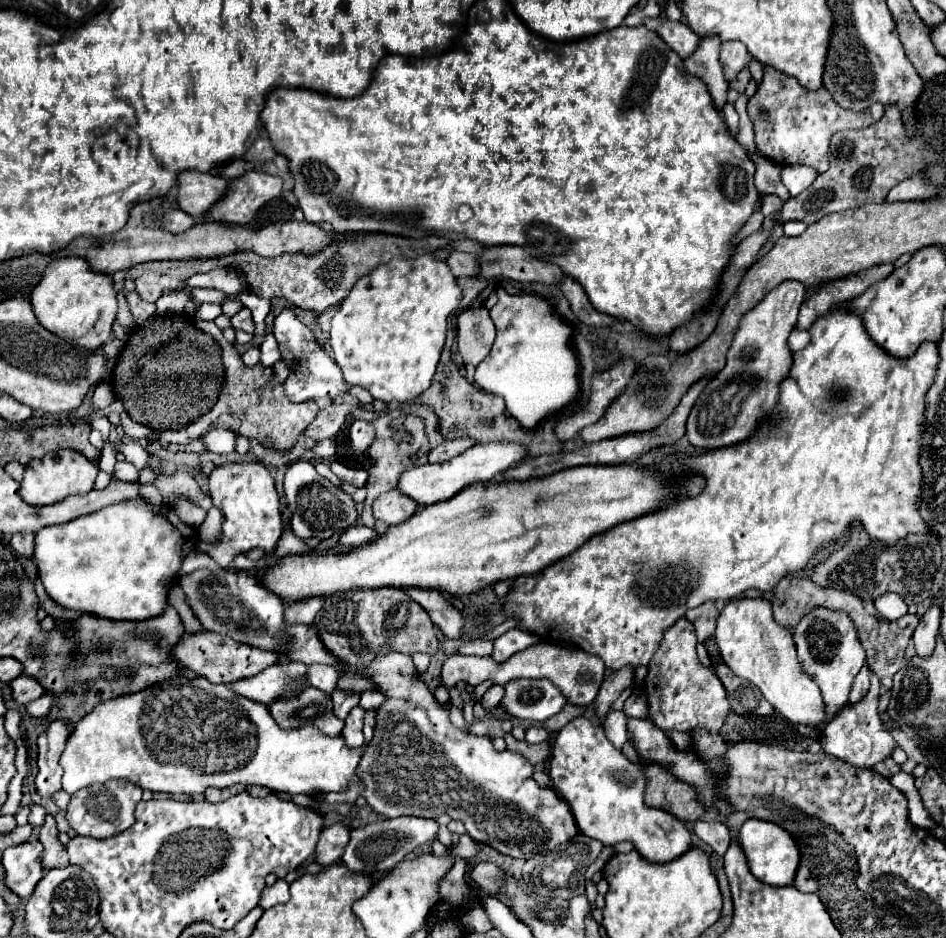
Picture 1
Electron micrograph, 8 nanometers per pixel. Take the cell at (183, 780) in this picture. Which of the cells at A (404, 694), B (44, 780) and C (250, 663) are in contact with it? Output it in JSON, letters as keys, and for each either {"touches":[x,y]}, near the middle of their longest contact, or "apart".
{"A":{"touches":[354,774]},"B":{"touches":[60,757]},"C":{"touches":[212,682]}}

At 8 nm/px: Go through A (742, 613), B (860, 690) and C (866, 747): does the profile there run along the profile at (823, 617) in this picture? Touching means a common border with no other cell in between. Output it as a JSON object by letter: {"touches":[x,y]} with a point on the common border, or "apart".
{"A":{"touches":[809,677]},"B":{"touches":[853,682]},"C":{"touches":[834,717]}}

